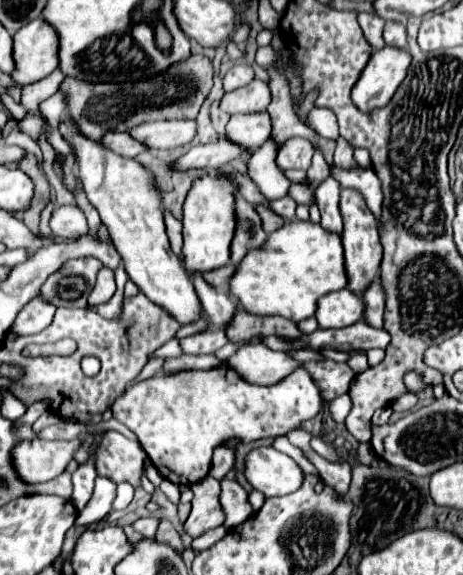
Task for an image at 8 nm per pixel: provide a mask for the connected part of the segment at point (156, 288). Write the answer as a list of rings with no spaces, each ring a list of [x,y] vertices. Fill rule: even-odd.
[[[68,119],[60,121],[60,133],[74,145],[84,191],[90,203],[98,209],[102,223],[108,227],[110,237],[122,255],[128,277],[150,301],[162,307],[180,325],[194,325],[200,321],[204,315],[200,299],[194,291],[194,281],[182,267],[182,261],[174,255],[174,251],[170,251],[170,243],[164,231],[160,195],[154,189],[150,173],[138,161],[120,157],[96,141],[86,139]]]

